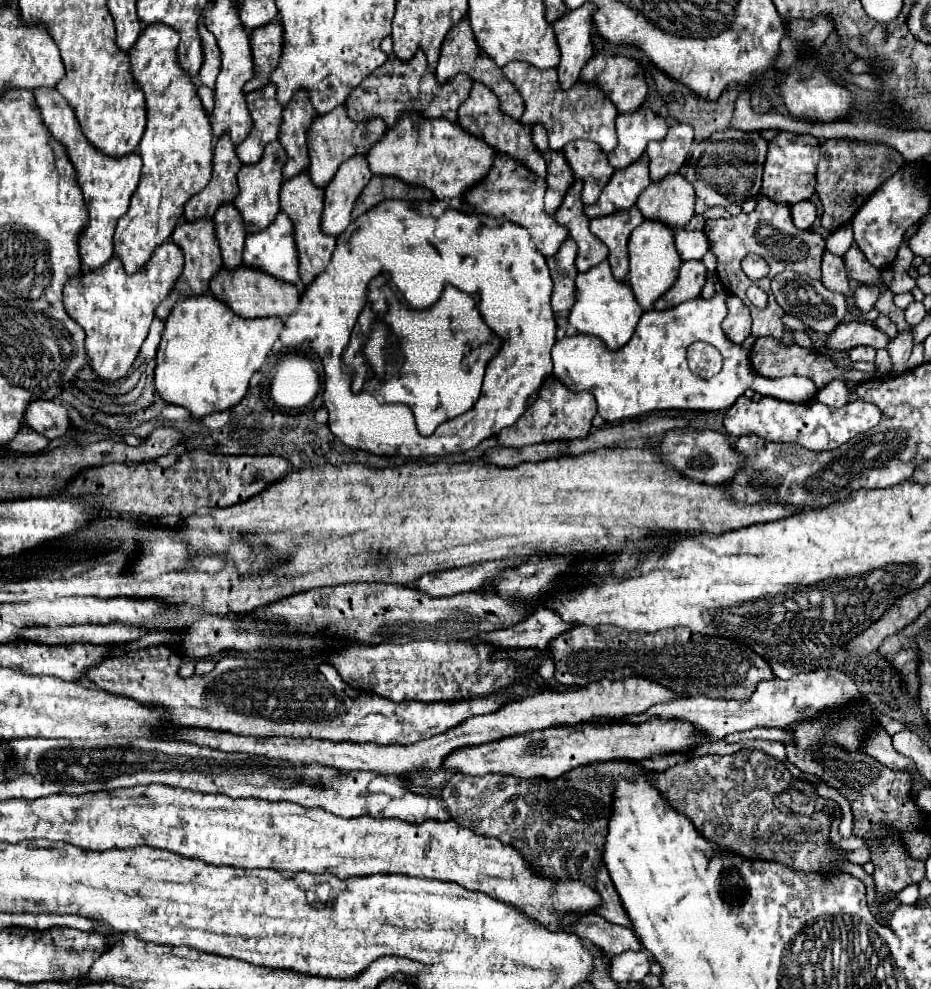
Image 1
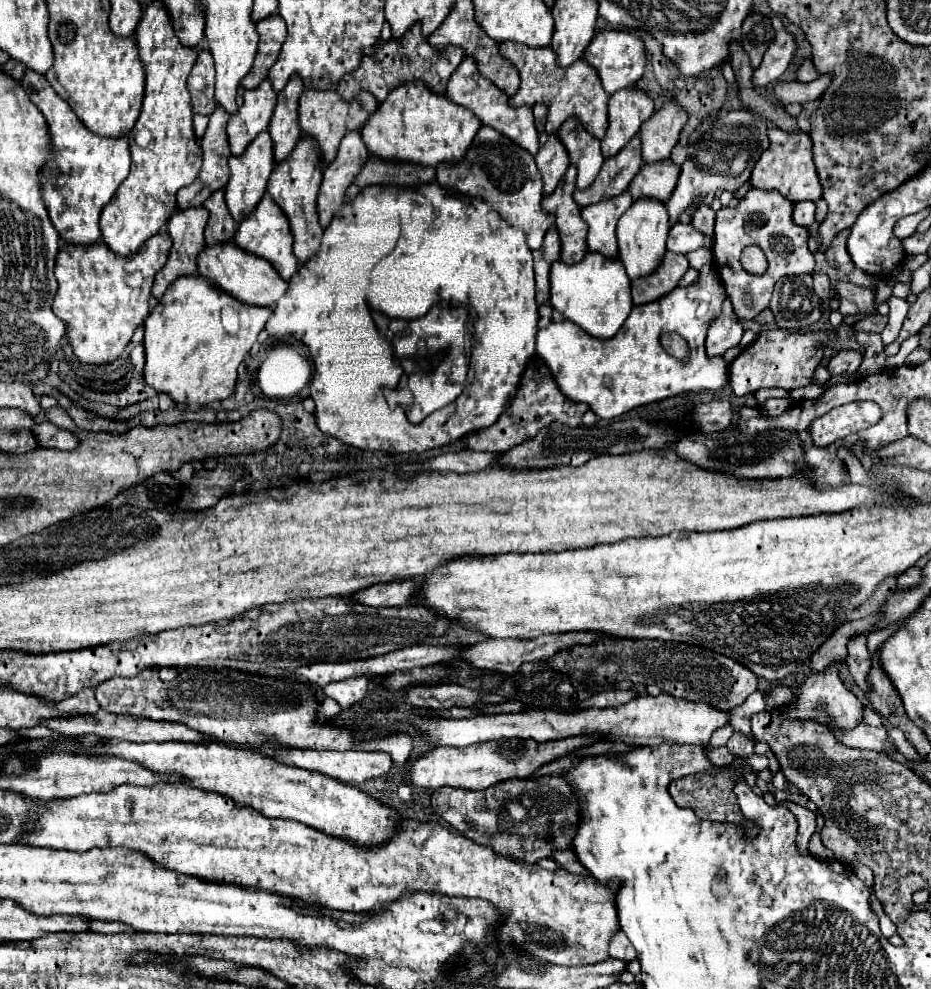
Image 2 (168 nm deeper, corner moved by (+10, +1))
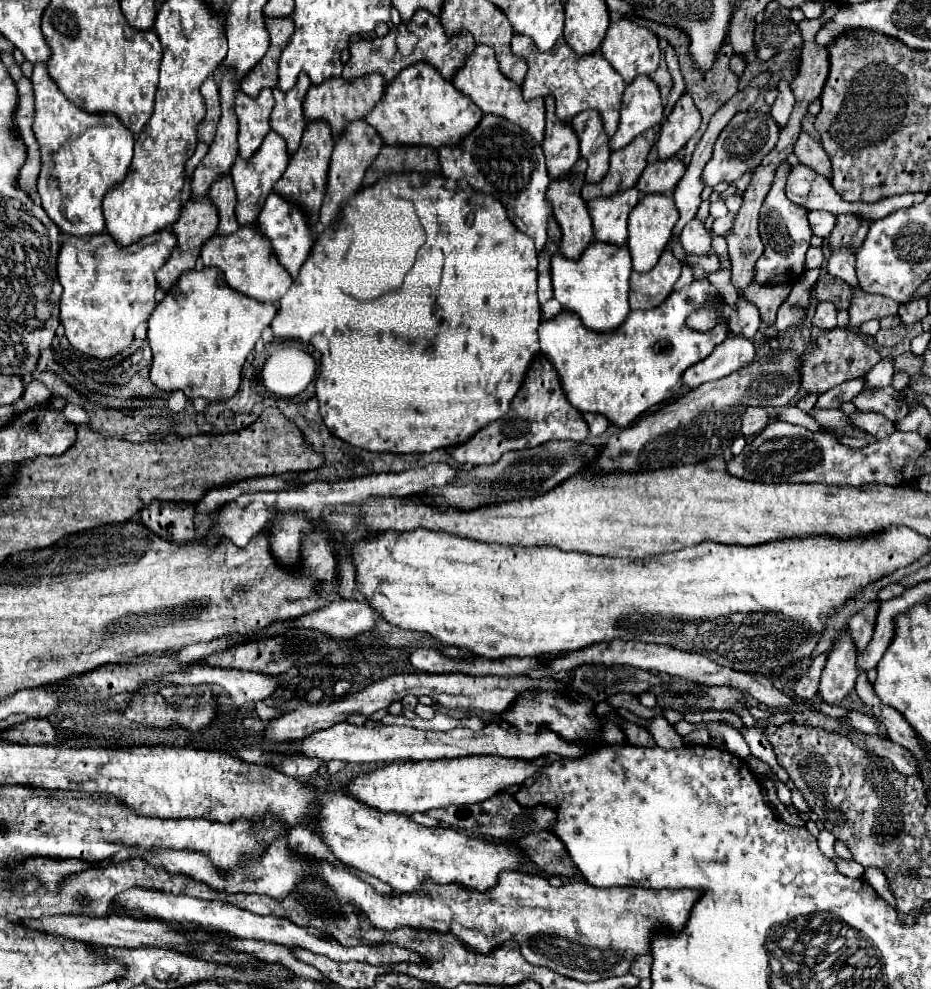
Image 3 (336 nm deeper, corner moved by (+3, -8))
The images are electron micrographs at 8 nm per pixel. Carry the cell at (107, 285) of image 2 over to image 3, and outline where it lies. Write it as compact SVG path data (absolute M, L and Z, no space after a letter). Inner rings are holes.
M169 228L141 238L133 246L119 246L107 232L95 236L69 236L57 256L57 276L63 286L61 322L67 340L83 354L107 358L123 352L137 324L145 322L155 300L155 272L173 252L177 240Z

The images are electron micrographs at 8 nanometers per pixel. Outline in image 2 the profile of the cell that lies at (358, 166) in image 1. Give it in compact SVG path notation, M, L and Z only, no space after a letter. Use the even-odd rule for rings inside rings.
M356 131L346 133L346 137L340 143L336 159L324 169L324 177L318 193L318 215L322 227L328 227L330 219L344 205L344 193L360 173L366 159L368 159L368 151L366 145L362 143L360 133Z

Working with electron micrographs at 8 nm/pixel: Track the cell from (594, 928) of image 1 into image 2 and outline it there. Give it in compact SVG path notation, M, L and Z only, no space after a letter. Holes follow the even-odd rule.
M618 931L614 935L614 939L610 939L608 955L616 957L616 959L622 959L622 961L632 961L632 959L636 959L636 949L630 945L630 941L624 937L624 933Z

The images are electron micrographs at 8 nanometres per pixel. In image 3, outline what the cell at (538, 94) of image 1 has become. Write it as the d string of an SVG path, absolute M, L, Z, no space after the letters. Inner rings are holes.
M523 34L513 36L511 50L513 54L521 54L529 62L527 76L521 84L525 100L533 100L537 96L545 98L547 94L553 94L557 102L557 116L561 120L571 120L575 114L593 108L603 116L607 136L615 134L625 80L613 70L613 66L609 66L609 62L605 62L605 58L601 58L599 52L577 56L573 54L573 50L569 50L569 44L557 44L551 52L539 52L533 50L533 40L525 38Z

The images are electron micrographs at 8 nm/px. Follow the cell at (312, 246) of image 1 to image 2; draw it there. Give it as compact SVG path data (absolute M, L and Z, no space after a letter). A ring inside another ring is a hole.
M302 137L298 141L290 157L286 157L286 161L276 165L268 181L268 193L280 205L280 209L290 221L294 235L294 255L298 259L298 265L304 265L320 249L320 239L324 233L324 229L318 223L318 211L316 211L316 195L320 189L320 181L322 181L322 169L320 169L318 145L310 137Z

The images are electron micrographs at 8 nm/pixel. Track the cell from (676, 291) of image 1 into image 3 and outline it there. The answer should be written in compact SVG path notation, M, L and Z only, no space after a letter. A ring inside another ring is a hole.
M665 248L659 262L645 274L631 272L629 304L631 310L647 310L659 306L671 292L681 274L681 262L673 256L671 248Z

